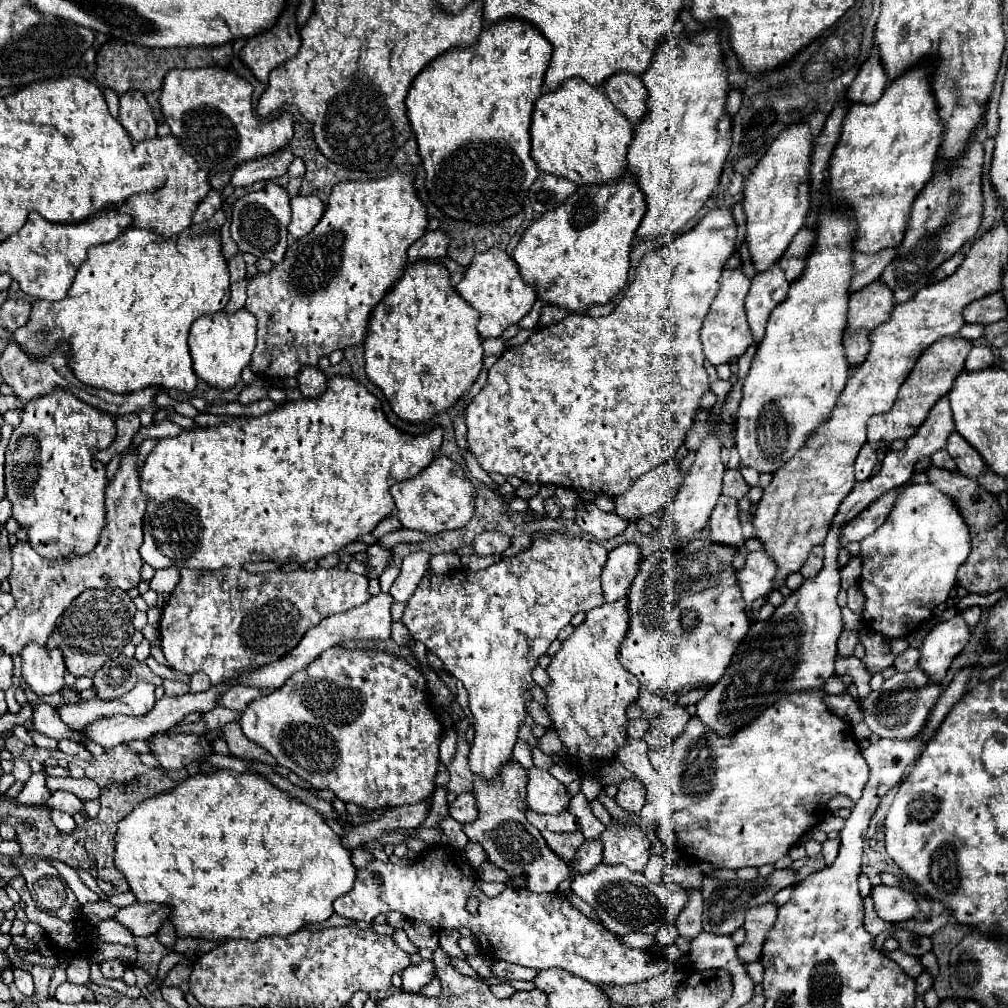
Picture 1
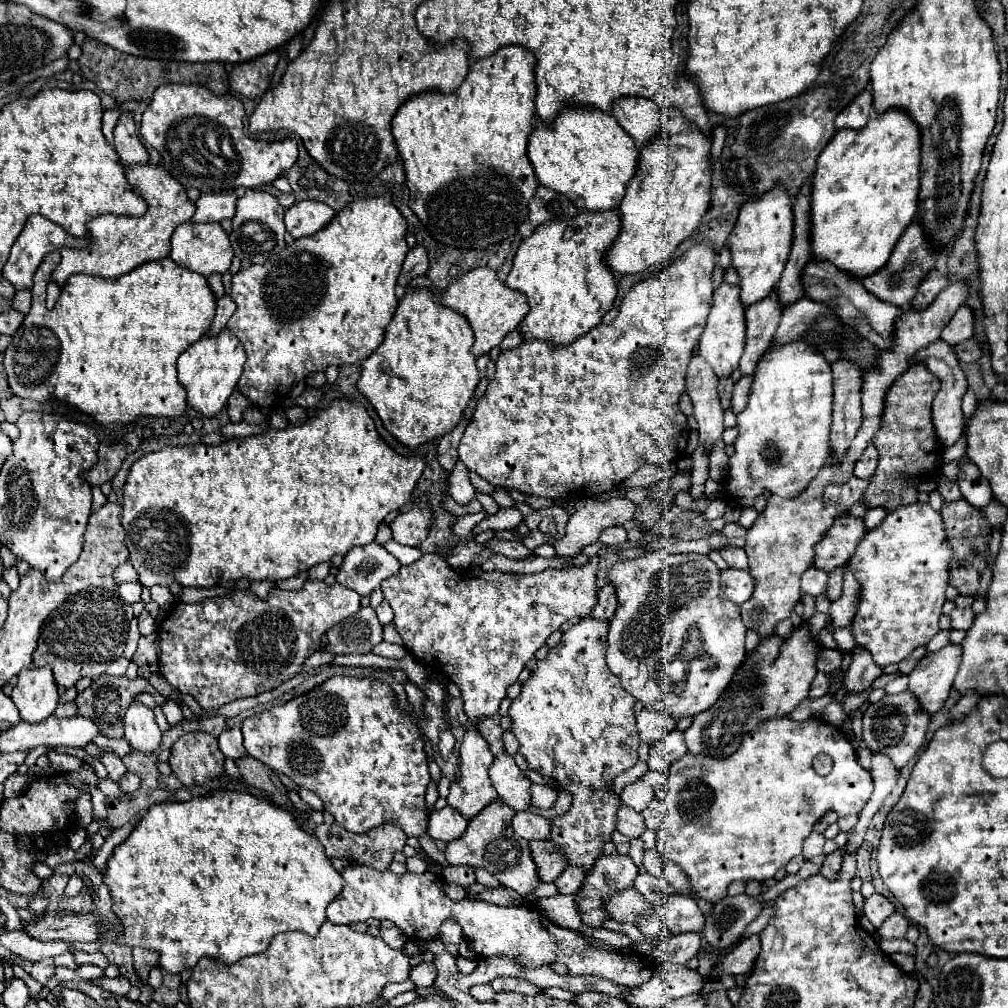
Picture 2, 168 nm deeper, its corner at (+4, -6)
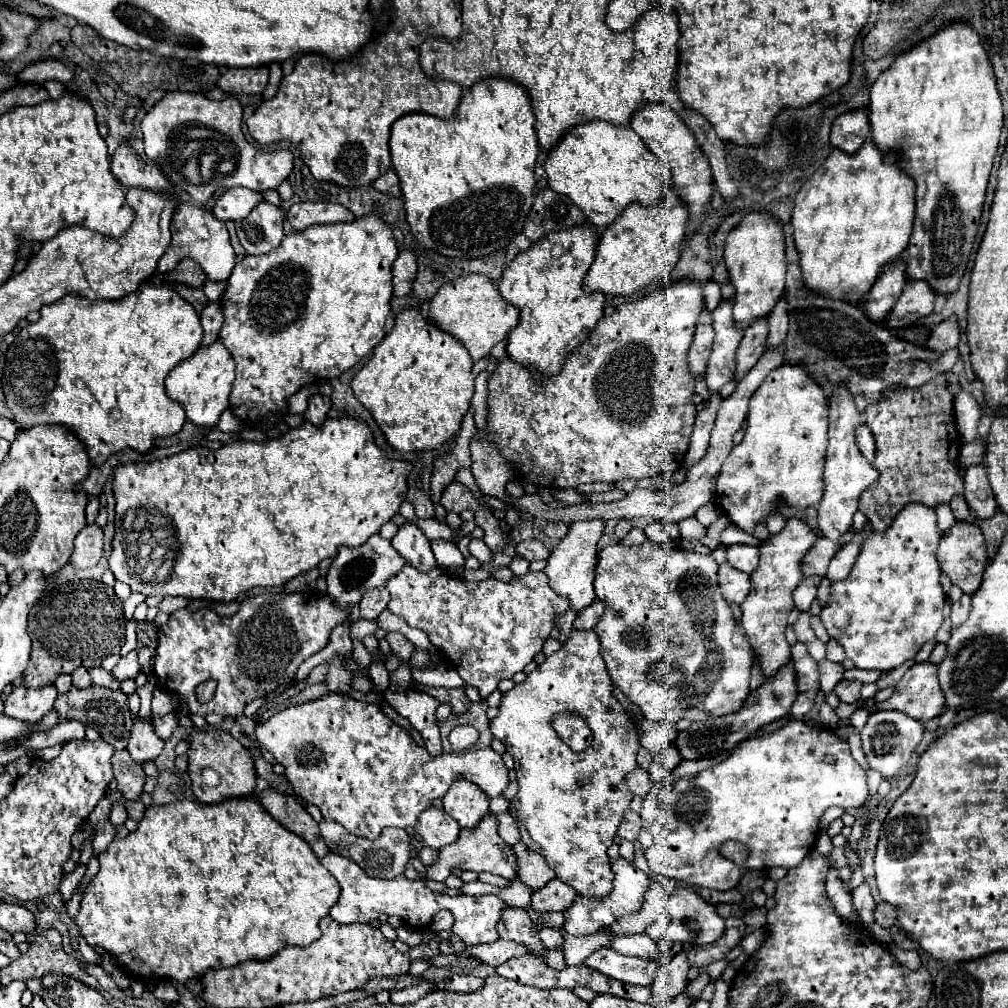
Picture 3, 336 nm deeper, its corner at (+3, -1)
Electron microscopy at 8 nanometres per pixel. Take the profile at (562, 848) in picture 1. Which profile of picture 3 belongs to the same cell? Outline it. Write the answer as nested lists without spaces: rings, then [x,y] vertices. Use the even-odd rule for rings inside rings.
[[[522,842],[512,846],[516,854],[516,880],[526,884],[532,890],[540,890],[554,878],[554,870],[546,866],[546,860],[540,854],[534,854],[522,846]]]

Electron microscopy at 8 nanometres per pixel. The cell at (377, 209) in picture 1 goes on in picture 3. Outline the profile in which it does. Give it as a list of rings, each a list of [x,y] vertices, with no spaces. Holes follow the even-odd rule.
[[[370,214],[366,218],[356,218],[354,222],[340,222],[334,226],[310,226],[302,232],[292,232],[290,236],[284,236],[280,246],[270,250],[268,254],[246,256],[242,262],[236,264],[236,268],[232,270],[232,274],[228,278],[226,292],[220,298],[220,304],[224,310],[224,324],[220,330],[220,342],[230,350],[230,354],[236,360],[236,380],[234,380],[232,394],[230,394],[230,410],[234,412],[234,416],[240,422],[244,422],[244,426],[256,424],[254,420],[260,420],[266,414],[284,414],[284,410],[288,406],[286,400],[294,392],[298,392],[302,386],[312,384],[316,380],[338,378],[342,372],[350,370],[364,356],[368,356],[376,344],[380,344],[380,340],[384,338],[384,324],[390,314],[390,298],[392,298],[390,266],[396,256],[398,256],[398,246],[396,246],[396,240],[394,240],[390,228],[380,220],[380,216]]]

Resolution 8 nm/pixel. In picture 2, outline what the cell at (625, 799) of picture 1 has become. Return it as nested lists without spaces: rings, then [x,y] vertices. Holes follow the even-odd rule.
[[[621,805],[617,809],[617,831],[627,835],[629,839],[641,837],[645,831],[645,821],[643,821],[641,813],[637,813],[635,809],[631,809],[627,805]]]

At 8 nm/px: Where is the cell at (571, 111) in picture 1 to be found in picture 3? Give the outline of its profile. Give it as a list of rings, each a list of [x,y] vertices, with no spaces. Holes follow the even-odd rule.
[[[602,120],[568,130],[548,152],[544,170],[548,174],[548,186],[568,196],[586,214],[588,222],[598,228],[610,226],[632,202],[640,206],[660,204],[672,186],[670,170],[646,148],[634,130]]]

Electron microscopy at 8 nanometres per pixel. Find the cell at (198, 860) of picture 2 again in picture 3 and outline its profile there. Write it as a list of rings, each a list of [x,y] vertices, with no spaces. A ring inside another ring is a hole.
[[[230,798],[220,804],[200,804],[200,802],[172,802],[164,806],[150,806],[144,818],[138,822],[138,828],[130,832],[124,840],[114,840],[104,854],[98,858],[100,872],[92,880],[90,888],[84,892],[80,902],[80,912],[76,916],[76,926],[80,934],[88,940],[90,946],[104,948],[124,972],[128,972],[136,980],[154,980],[154,978],[170,978],[180,984],[196,978],[200,980],[202,974],[210,968],[230,968],[240,962],[248,960],[270,960],[278,950],[286,946],[310,946],[314,940],[320,938],[318,922],[322,916],[328,916],[332,904],[336,904],[340,886],[336,878],[324,870],[320,860],[314,856],[310,846],[302,842],[296,834],[290,834],[284,826],[274,822],[270,814],[260,806],[260,802],[252,798]]]

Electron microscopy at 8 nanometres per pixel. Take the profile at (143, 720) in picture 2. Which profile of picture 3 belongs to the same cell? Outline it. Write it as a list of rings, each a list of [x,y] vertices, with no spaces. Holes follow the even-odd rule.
[[[134,718],[134,726],[132,726],[130,742],[128,742],[128,752],[132,760],[138,764],[152,762],[154,758],[160,756],[162,748],[164,748],[164,742],[156,738],[154,726],[150,726],[150,722]]]

